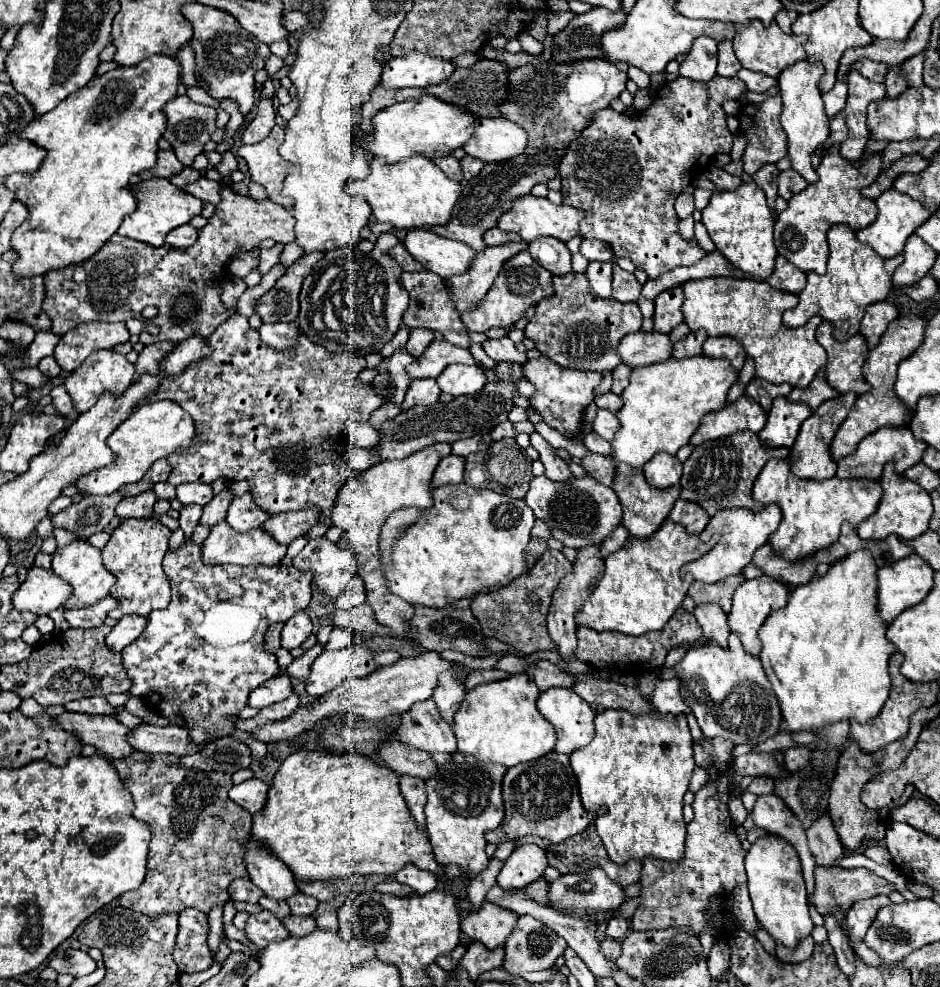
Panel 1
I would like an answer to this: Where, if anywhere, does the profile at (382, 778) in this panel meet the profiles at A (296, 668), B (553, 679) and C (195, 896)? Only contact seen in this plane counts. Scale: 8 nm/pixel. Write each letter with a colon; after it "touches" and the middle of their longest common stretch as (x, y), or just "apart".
A: apart
B: apart
C: touches (251, 826)

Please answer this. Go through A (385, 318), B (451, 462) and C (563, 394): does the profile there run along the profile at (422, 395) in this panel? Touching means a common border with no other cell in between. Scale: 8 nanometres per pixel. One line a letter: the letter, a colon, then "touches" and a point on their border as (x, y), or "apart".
A: apart
B: apart
C: apart

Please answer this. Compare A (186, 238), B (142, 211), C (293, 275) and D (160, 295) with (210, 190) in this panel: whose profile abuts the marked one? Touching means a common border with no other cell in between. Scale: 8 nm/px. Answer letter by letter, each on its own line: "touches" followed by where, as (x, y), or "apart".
A: apart
B: touches (193, 195)
C: apart
D: touches (219, 195)

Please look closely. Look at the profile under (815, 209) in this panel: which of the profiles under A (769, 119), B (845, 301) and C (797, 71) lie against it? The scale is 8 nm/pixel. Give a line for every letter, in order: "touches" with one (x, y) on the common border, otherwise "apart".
A: apart
B: touches (828, 247)
C: touches (817, 176)

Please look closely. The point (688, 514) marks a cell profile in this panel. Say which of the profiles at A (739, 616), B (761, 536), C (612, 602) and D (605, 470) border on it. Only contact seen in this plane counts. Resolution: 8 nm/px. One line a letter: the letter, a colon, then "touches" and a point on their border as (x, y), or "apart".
A: apart
B: touches (705, 526)
C: touches (682, 526)
D: apart

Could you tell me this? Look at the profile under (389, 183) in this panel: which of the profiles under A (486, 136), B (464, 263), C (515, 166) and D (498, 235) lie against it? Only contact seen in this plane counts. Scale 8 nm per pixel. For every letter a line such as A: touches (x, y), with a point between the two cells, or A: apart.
A: apart
B: touches (418, 228)
C: touches (451, 212)
D: apart

